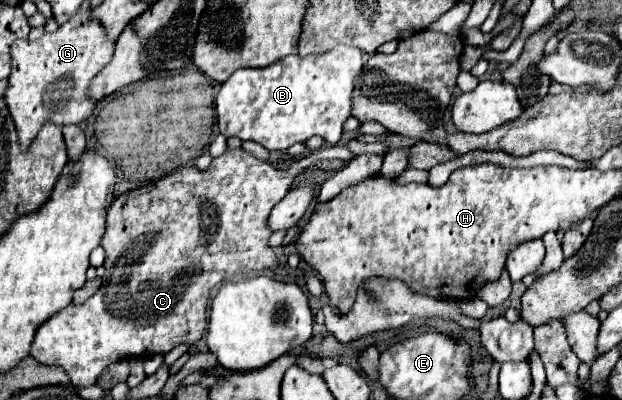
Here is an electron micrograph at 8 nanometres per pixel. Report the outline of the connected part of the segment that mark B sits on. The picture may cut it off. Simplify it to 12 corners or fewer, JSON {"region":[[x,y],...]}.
{"region":[[362,52],[236,70],[220,132],[286,150],[338,144]]}

